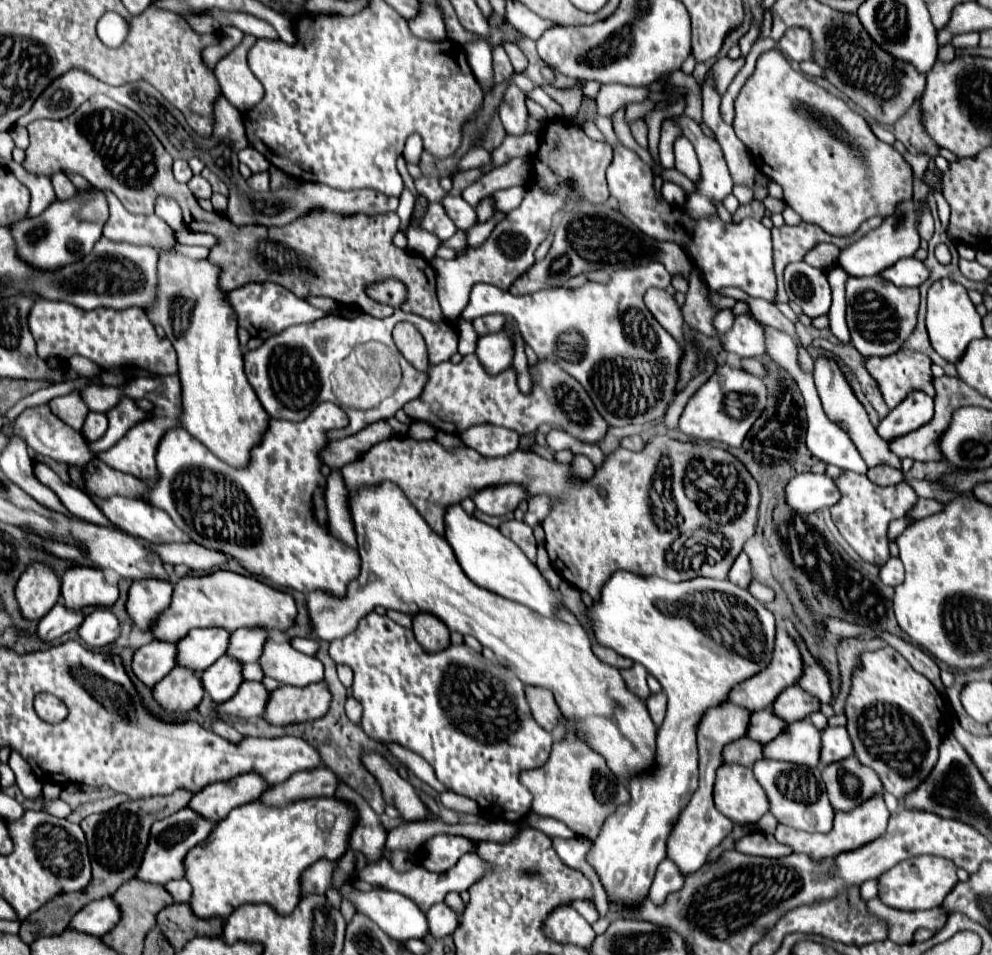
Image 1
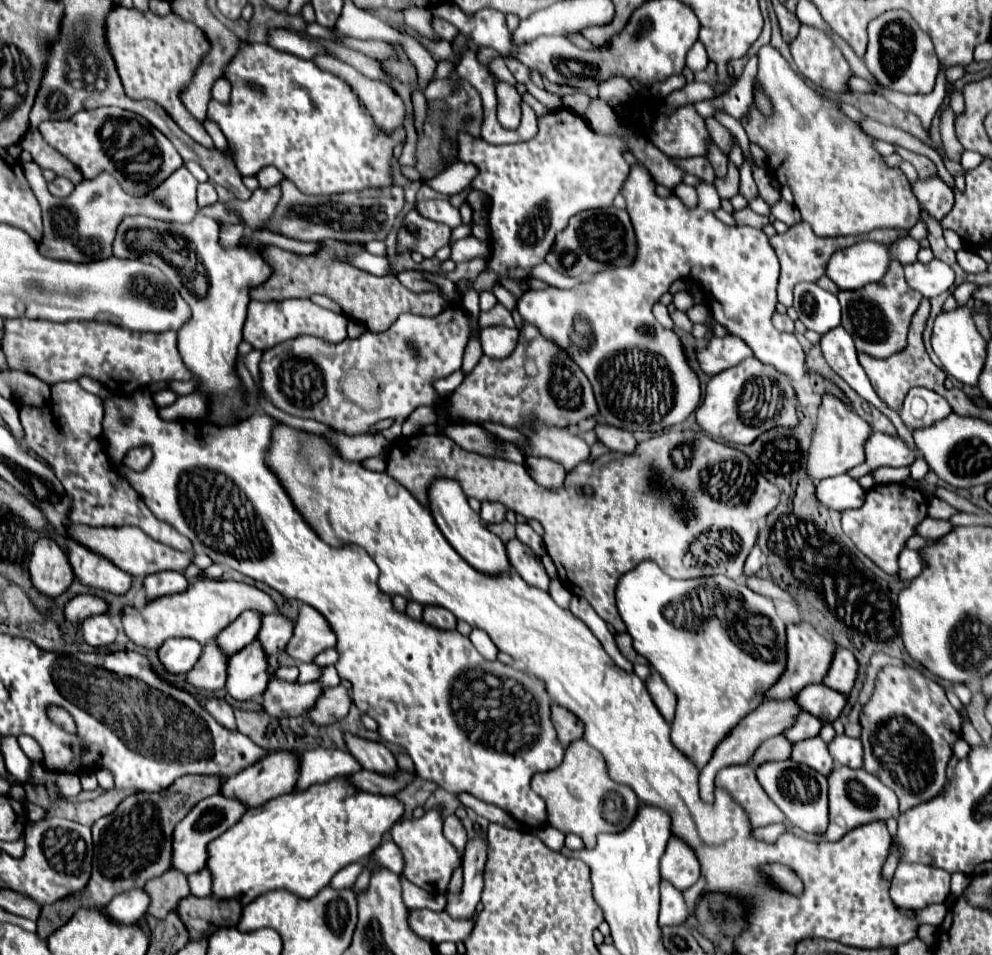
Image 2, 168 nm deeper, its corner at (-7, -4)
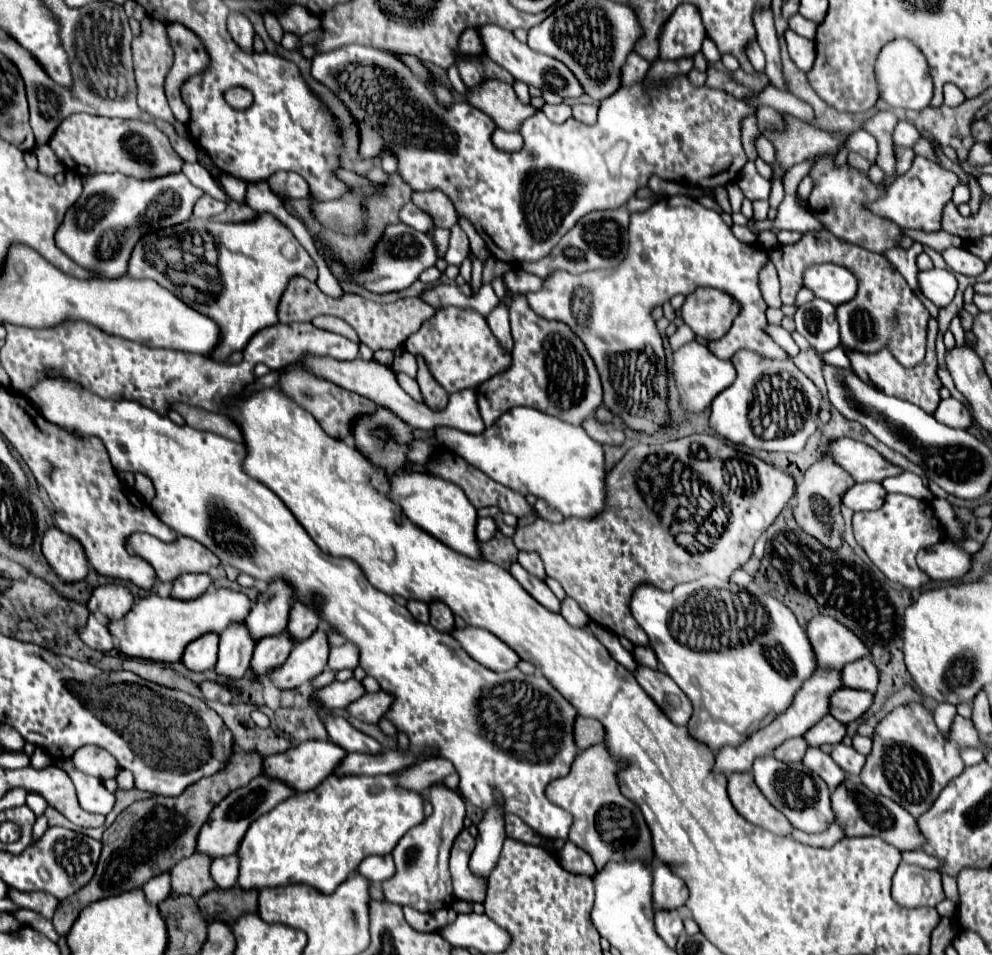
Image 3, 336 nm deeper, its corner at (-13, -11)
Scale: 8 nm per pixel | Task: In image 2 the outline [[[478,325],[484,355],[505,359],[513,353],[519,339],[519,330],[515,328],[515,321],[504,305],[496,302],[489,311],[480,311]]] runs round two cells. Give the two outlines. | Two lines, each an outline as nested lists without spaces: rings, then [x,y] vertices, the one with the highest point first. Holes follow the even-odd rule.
[[[499,302],[493,306],[489,311],[480,311],[478,317],[478,325],[480,329],[484,327],[491,327],[495,325],[501,325],[502,327],[515,328],[515,321],[511,317],[511,313]]]
[[[495,325],[480,329],[478,335],[484,355],[488,358],[505,359],[513,353],[517,345],[519,330]]]

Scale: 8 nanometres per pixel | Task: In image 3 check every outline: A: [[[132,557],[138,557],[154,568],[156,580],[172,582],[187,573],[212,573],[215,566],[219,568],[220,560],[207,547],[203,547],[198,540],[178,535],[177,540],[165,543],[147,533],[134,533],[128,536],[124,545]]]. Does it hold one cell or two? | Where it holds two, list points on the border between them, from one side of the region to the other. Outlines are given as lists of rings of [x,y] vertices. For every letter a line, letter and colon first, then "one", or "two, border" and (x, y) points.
A: one

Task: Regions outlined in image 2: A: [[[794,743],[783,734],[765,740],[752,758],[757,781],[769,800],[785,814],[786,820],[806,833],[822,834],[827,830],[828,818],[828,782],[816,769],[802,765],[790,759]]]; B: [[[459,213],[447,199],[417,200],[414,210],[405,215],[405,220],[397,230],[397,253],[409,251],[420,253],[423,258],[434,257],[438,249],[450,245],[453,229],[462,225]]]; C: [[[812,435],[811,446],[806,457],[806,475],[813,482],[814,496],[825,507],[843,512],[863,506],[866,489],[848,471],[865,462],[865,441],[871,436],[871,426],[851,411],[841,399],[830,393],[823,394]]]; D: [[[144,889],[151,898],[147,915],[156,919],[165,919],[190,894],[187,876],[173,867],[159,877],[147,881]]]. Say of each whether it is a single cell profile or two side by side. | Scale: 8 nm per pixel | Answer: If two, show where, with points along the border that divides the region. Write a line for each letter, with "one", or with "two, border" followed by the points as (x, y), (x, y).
A: two, border (789, 759), (769, 760), (755, 767)
B: two, border (414, 210), (422, 216), (444, 223), (452, 229)
C: two, border (847, 474), (836, 474), (823, 478), (815, 487)
D: one

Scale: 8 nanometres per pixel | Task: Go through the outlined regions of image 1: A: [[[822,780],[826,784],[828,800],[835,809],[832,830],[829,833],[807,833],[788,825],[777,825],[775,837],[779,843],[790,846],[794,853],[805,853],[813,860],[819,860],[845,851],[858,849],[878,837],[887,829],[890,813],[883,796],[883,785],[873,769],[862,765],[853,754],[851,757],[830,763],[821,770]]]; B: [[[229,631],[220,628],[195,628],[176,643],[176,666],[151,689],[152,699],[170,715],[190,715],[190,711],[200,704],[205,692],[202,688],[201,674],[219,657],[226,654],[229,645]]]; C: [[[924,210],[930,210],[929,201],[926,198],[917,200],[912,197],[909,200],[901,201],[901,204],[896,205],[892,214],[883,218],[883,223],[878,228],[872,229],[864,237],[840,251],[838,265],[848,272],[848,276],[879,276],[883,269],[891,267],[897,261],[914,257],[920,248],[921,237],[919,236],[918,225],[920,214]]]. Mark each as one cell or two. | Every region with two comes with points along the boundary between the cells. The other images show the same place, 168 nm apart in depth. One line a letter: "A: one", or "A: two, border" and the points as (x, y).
A: two, border (882, 792), (877, 792), (848, 811), (835, 812)
B: two, border (177, 666), (183, 665), (200, 674)
C: one

